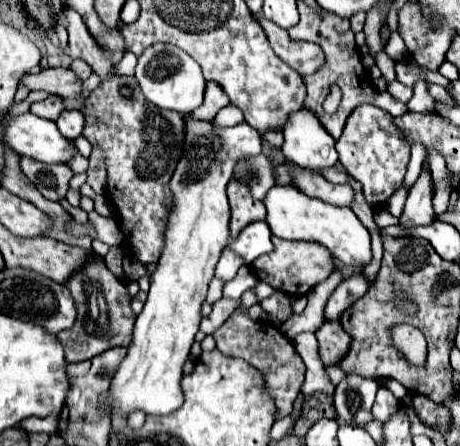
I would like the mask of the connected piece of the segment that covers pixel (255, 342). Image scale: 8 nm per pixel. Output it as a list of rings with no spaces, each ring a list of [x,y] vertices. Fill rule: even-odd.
[[[240,308],[214,332],[214,338],[216,338],[216,348],[222,354],[242,358],[262,372],[262,376],[266,380],[266,388],[278,408],[276,416],[278,418],[288,416],[292,412],[292,404],[300,392],[300,386],[304,384],[304,372],[306,372],[304,362],[298,356],[294,344],[272,324],[254,322],[244,312],[240,312]]]

